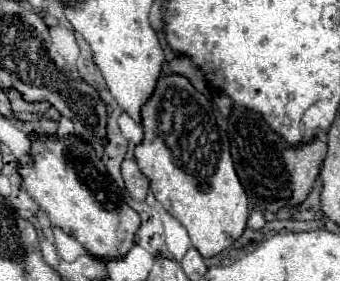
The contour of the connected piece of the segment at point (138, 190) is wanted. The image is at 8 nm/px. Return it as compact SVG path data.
M126 158L122 162L122 178L126 182L126 190L130 192L130 196L134 200L142 202L146 198L146 194L150 192L150 180L140 172L138 164L130 158Z

